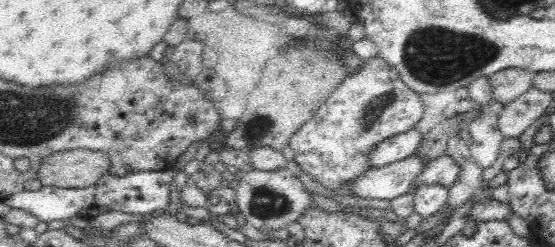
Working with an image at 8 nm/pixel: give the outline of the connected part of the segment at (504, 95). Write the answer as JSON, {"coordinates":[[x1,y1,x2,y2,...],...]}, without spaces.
{"coordinates":[[518,69,502,70,487,77,493,99,502,106,524,95,532,85,533,72]]}

